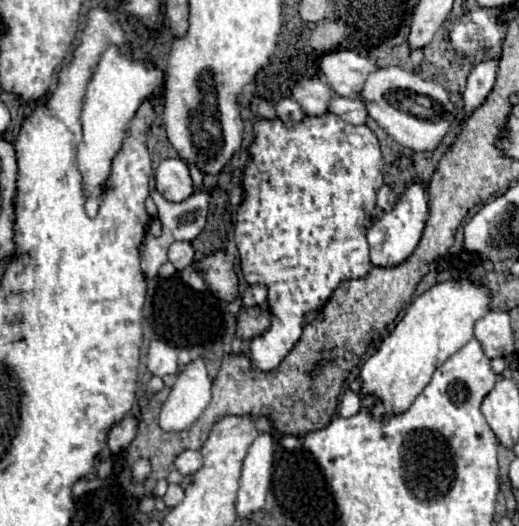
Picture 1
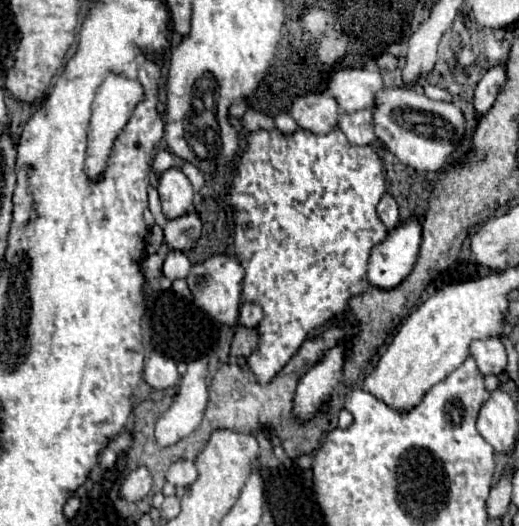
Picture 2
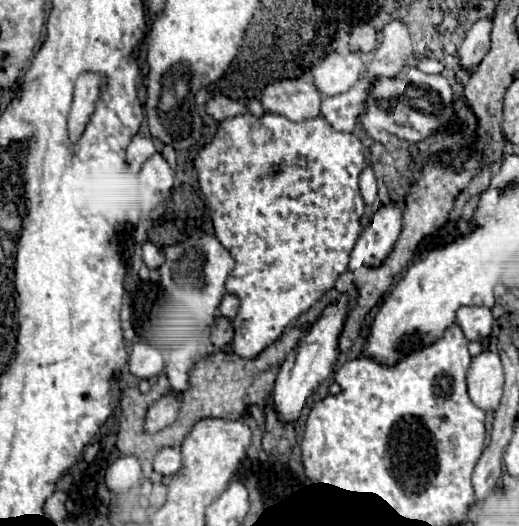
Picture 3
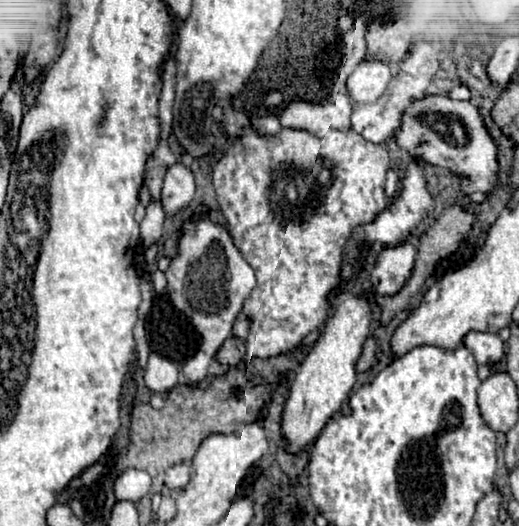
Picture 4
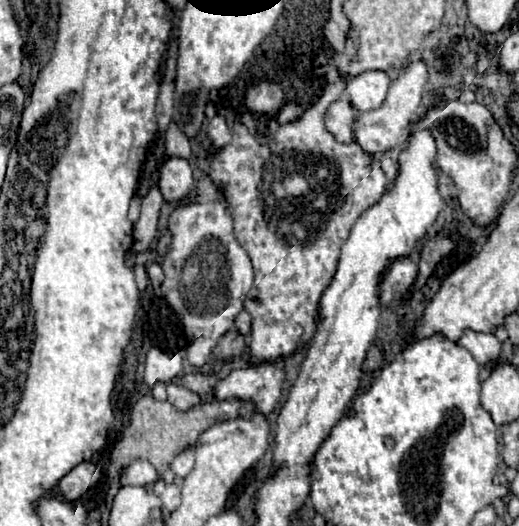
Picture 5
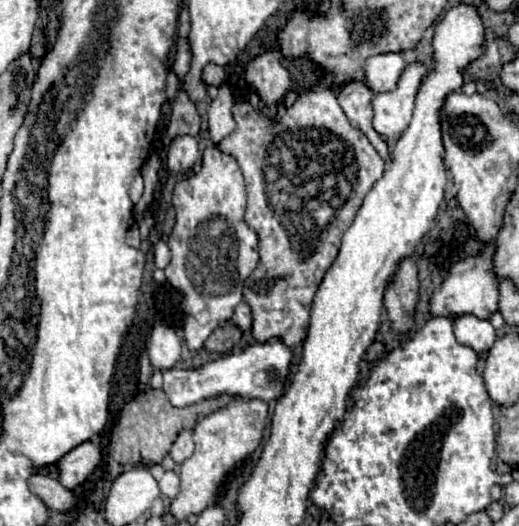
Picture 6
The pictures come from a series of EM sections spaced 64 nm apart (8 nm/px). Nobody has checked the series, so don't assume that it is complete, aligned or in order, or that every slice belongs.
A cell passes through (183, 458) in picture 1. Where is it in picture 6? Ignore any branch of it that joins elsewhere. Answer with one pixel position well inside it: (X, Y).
(182, 448)

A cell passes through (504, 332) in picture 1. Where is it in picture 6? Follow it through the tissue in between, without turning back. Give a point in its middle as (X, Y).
(480, 335)

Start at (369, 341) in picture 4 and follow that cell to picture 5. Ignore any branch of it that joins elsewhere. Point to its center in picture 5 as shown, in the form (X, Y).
(373, 360)

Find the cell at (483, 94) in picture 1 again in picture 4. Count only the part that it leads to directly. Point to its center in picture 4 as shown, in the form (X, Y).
(510, 53)

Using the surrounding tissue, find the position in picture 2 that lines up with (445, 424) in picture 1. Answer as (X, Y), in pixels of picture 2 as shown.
(443, 441)

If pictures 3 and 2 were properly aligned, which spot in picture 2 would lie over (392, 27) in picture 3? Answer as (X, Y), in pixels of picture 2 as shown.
(418, 44)

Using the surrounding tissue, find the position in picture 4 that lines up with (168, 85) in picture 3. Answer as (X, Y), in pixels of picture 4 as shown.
(191, 101)

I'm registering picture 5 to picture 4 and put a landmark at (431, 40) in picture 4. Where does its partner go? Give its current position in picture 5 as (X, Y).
(427, 50)

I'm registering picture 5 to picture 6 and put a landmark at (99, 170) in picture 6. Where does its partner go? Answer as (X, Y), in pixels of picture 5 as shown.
(92, 189)

